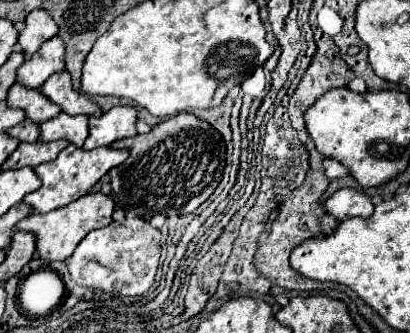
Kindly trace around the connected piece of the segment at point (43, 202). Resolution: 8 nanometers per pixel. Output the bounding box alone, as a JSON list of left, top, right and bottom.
[23,145,127,213]

